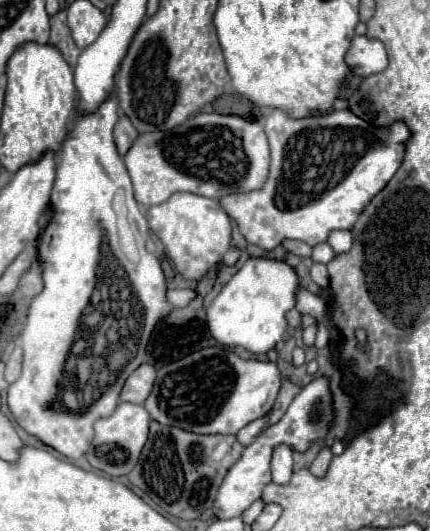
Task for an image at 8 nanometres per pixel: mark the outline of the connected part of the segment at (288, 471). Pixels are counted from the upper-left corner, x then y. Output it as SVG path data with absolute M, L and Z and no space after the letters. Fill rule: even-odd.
M277 445L273 451L271 459L271 473L273 473L273 483L277 485L287 485L291 475L293 475L293 455L287 445Z

